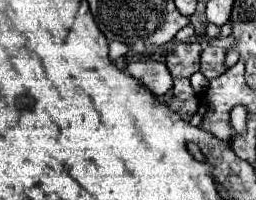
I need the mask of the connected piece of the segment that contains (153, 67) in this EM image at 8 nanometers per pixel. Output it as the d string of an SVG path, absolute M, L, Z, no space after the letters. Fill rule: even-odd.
M134 61L126 67L126 71L142 81L156 97L166 95L172 89L172 77L164 63L160 61Z

